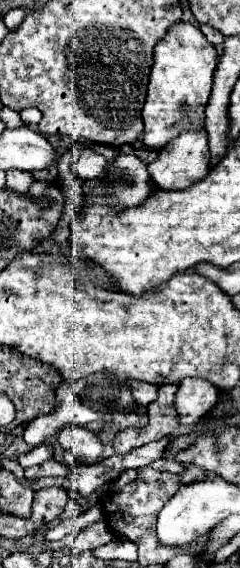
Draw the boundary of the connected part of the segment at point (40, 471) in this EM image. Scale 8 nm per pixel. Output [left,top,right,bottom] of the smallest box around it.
[24,459,70,479]

